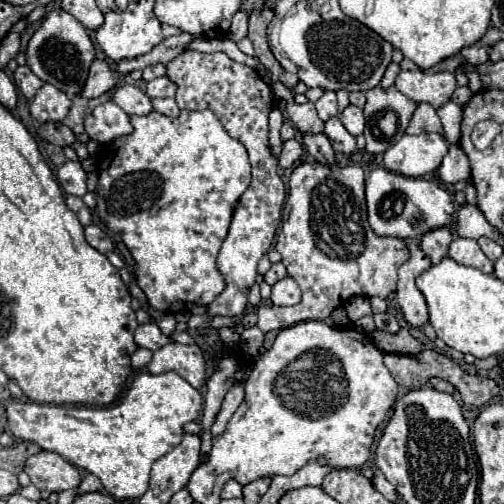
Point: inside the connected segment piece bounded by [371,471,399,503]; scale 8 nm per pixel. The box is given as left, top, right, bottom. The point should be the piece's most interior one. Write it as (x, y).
(379, 482)

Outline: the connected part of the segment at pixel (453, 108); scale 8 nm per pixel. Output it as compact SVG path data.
M453 101L445 103L439 111L439 119L443 123L445 129L445 139L449 143L457 143L461 137L461 119L463 119L463 109L459 105L455 105Z

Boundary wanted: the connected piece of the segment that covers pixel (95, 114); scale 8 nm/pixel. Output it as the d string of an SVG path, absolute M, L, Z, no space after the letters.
M107 101L107 103L95 107L87 115L85 131L91 139L97 139L101 143L109 143L111 139L131 135L133 127L131 127L129 115L117 103Z

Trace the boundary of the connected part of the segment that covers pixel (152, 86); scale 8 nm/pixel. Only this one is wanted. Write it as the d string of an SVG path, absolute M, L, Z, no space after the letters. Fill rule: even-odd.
M169 77L153 79L153 81L147 83L145 95L149 99L155 99L155 97L175 97L175 83L171 83Z

